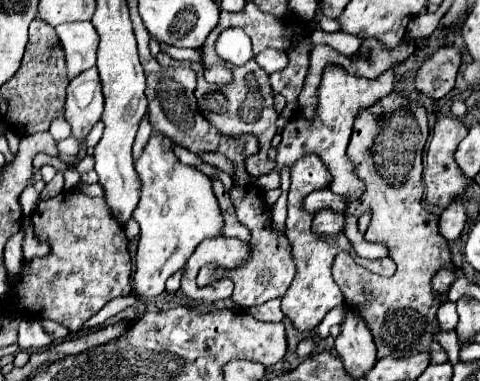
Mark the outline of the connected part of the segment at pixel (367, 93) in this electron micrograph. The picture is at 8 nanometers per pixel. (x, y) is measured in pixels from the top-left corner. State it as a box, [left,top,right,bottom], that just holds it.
[253,66,393,200]

